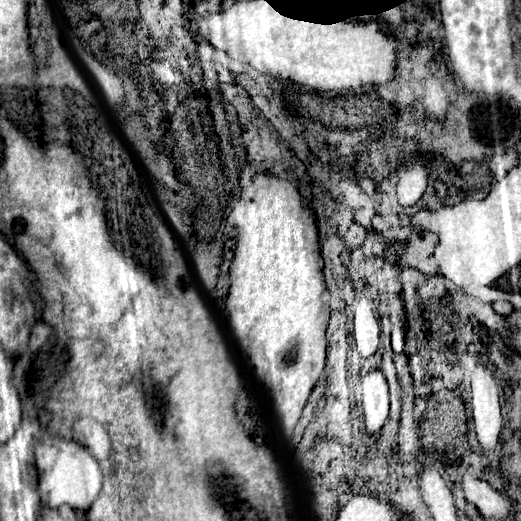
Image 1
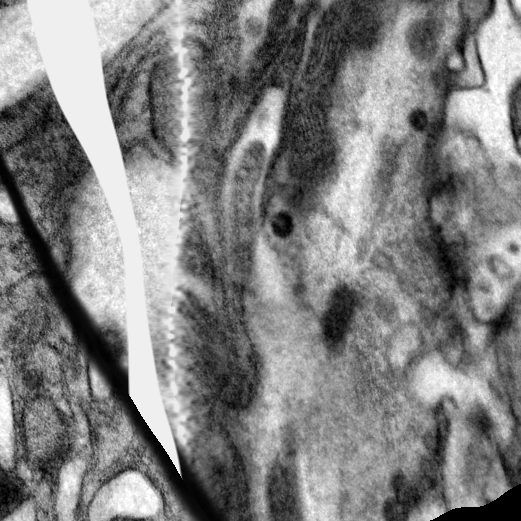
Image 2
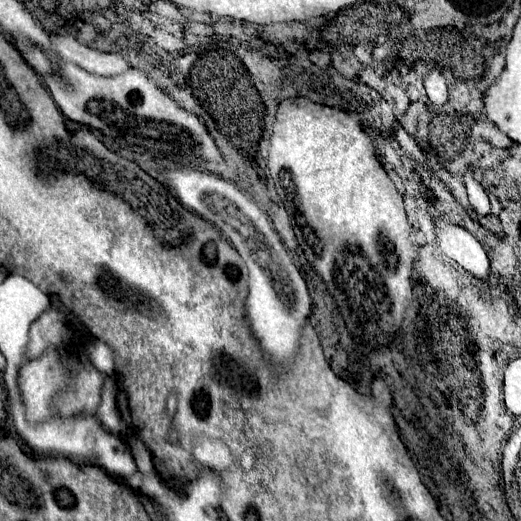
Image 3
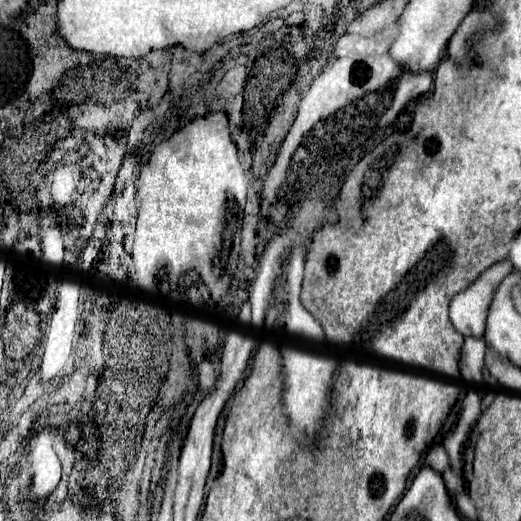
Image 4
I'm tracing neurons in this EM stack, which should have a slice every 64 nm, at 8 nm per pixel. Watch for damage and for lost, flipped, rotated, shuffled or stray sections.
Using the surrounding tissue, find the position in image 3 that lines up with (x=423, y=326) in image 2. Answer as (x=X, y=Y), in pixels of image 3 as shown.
(x=183, y=441)

